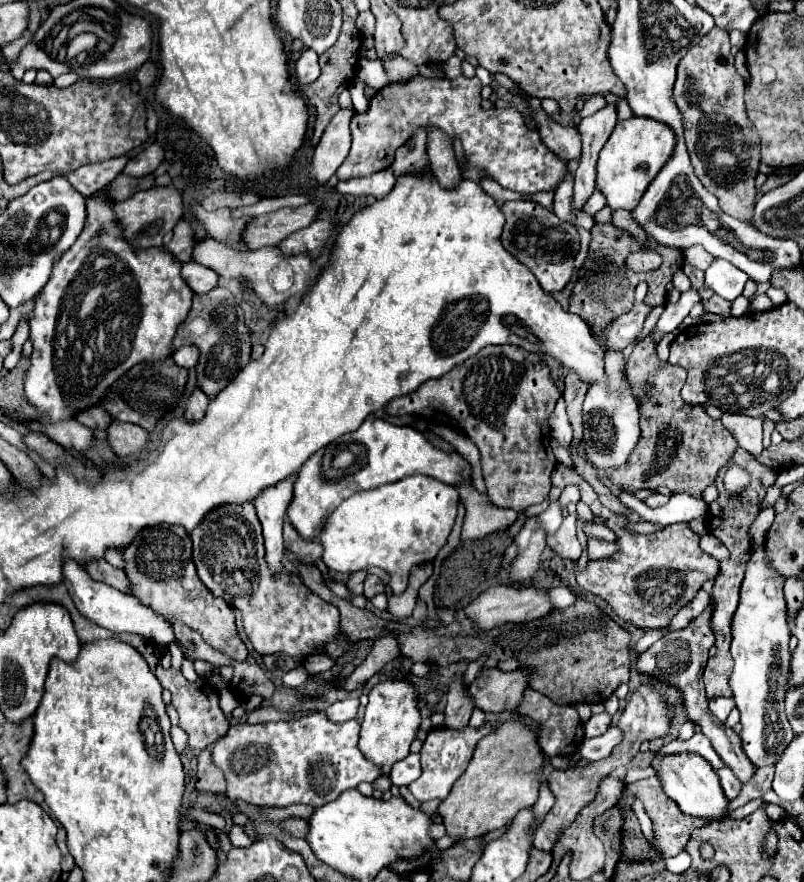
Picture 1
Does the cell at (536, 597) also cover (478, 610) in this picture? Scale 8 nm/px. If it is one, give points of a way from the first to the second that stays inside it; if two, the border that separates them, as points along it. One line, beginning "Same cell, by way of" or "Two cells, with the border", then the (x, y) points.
Same cell, by way of (503, 601)

